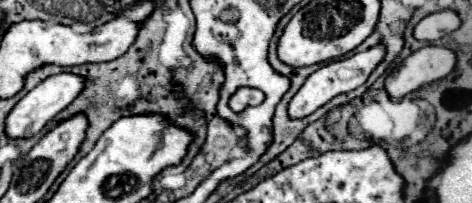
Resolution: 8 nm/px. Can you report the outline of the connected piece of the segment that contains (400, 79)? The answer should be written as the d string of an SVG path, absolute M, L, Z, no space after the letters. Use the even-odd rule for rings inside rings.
M424 46L412 52L386 78L386 90L392 100L400 100L424 84L448 76L456 66L456 52L444 46Z

